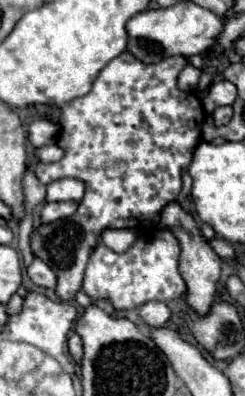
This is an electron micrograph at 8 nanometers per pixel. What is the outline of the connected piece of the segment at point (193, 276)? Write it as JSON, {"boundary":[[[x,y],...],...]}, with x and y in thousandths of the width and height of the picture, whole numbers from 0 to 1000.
{"boundary":[[[694,510],[669,520],[661,530],[661,556],[653,556],[653,576],[686,576],[718,591],[718,601],[735,606],[735,621],[743,621],[743,646],[735,646],[735,687],[743,687],[743,702],[759,707],[759,722],[767,722],[767,773],[800,788],[800,793],[849,793],[865,763],[873,763],[873,742],[882,742],[882,712],[898,702],[898,667],[906,657],[890,652],[890,641],[857,626],[857,616],[824,601],[816,591],[816,576],[800,566],[800,556],[751,535],[751,525],[727,515],[727,510]]]}

